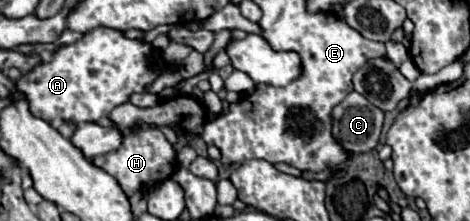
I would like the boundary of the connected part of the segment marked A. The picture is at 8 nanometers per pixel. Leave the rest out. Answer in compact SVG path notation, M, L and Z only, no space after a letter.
M94 28L86 32L82 40L70 46L60 46L54 52L52 64L36 66L16 82L16 88L26 94L32 114L48 122L52 118L62 118L74 124L96 122L114 106L128 102L130 94L146 90L156 78L156 66L150 66L150 60L154 64L160 60L160 52L150 44L128 40L118 30Z

